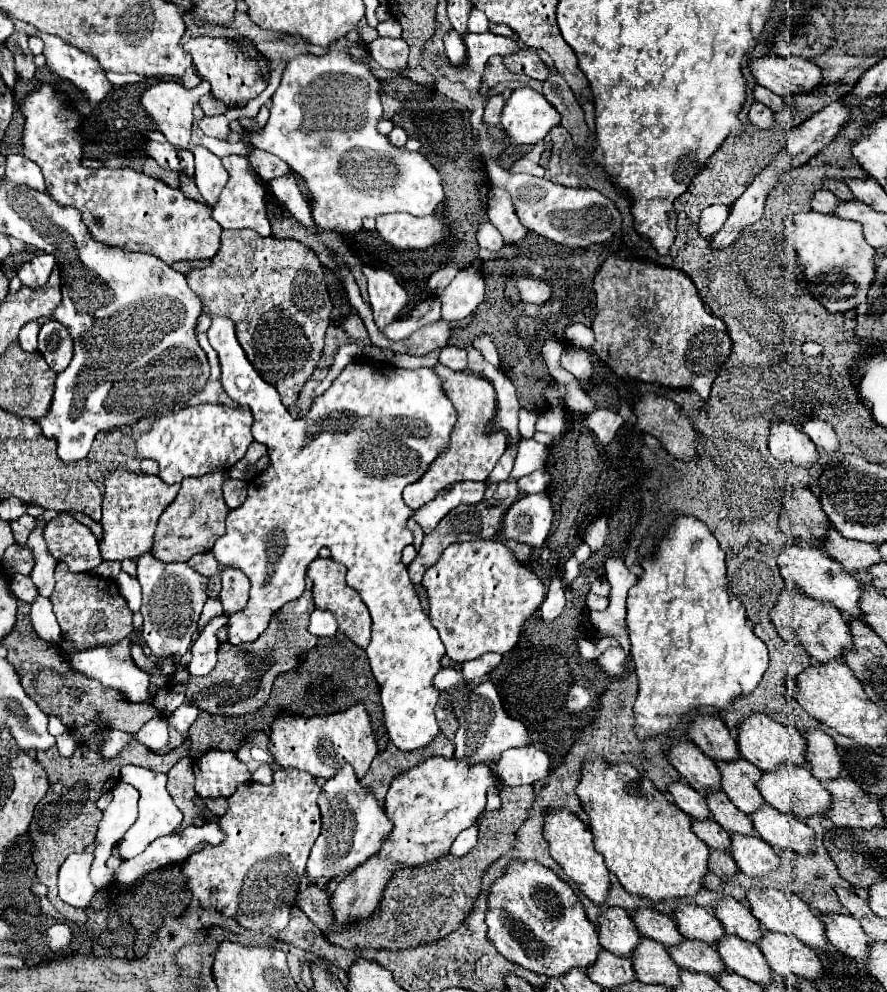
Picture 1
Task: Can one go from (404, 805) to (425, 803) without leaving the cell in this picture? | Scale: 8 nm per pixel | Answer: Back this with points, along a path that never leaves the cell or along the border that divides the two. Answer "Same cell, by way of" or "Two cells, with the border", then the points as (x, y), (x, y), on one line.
Same cell, by way of (407, 810)

